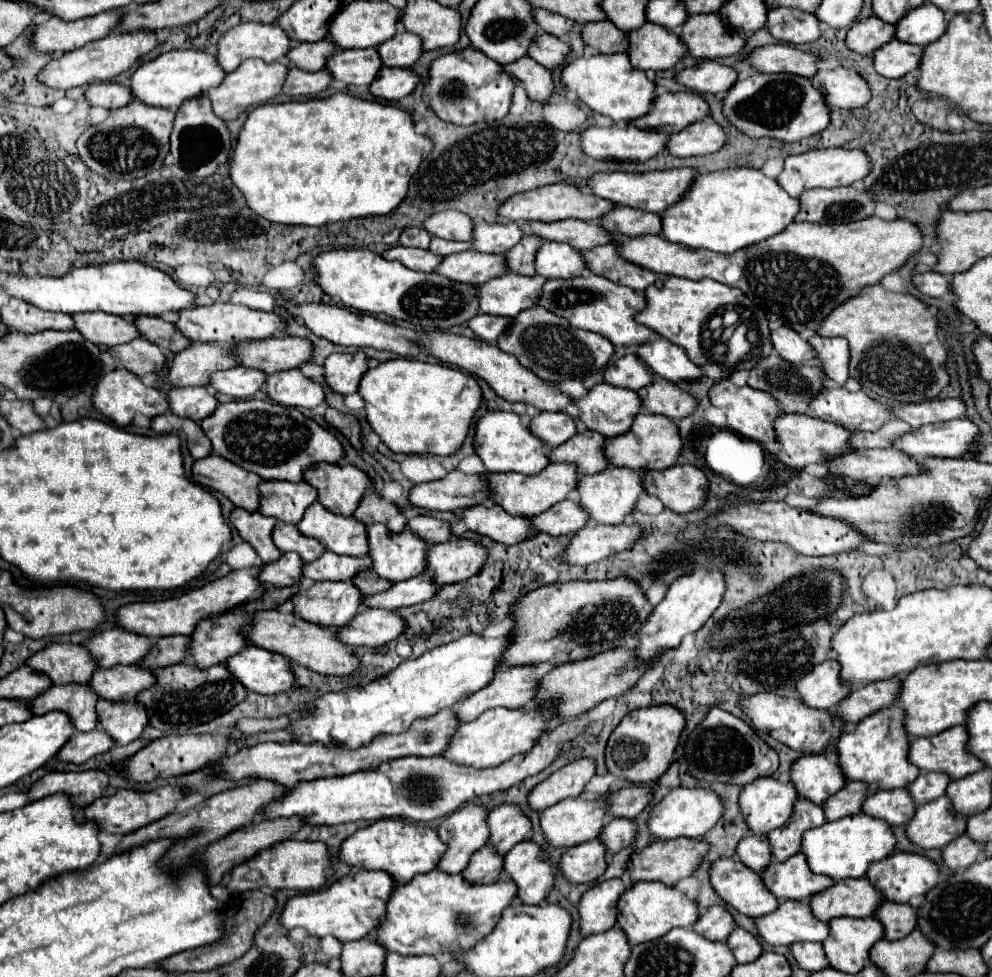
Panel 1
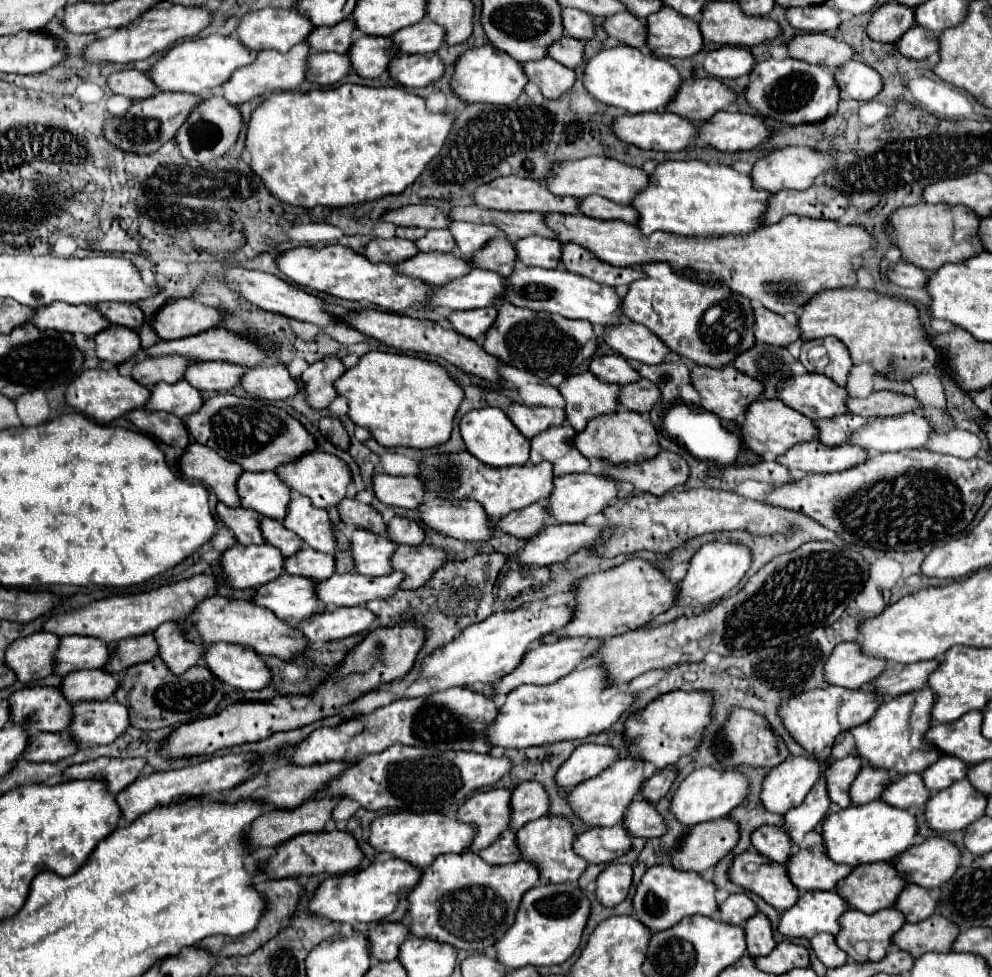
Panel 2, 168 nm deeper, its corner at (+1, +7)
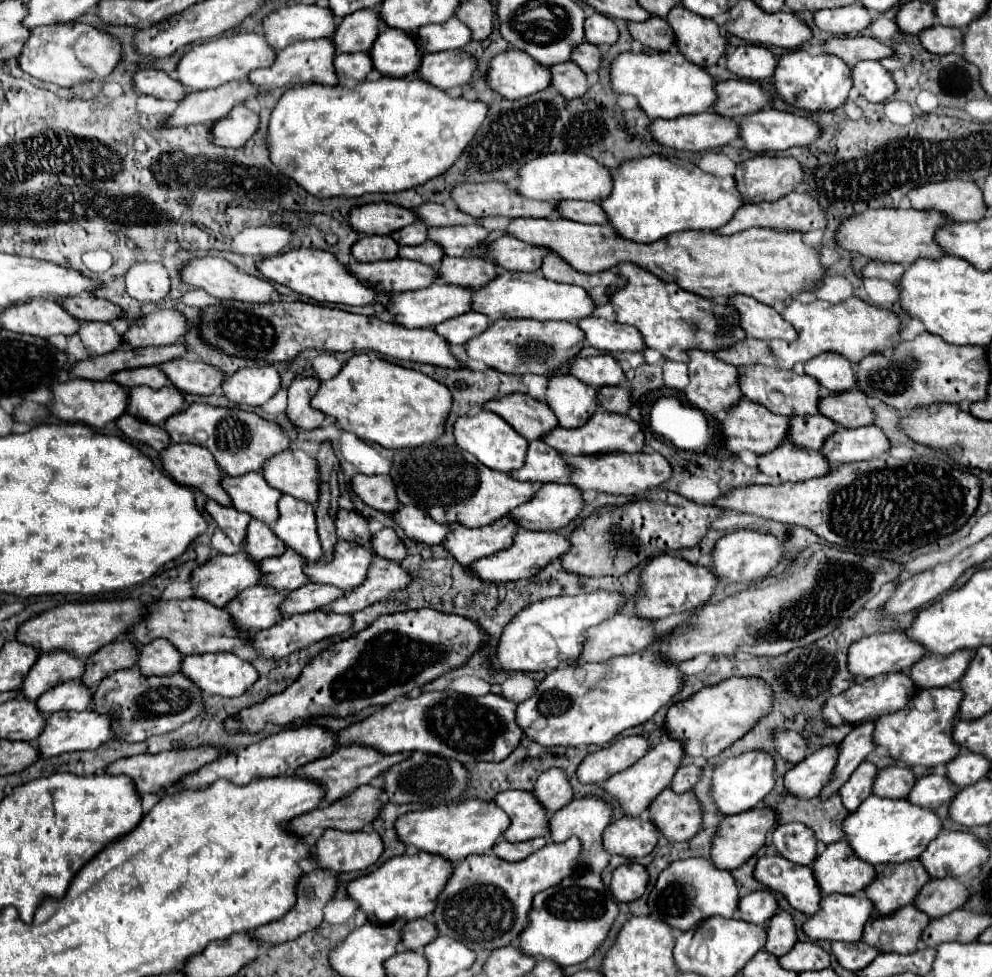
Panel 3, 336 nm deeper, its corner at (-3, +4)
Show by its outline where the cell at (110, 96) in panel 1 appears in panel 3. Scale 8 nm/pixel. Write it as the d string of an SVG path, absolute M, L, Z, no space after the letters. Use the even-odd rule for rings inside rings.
M139 70L133 76L133 86L139 94L155 96L159 100L181 100L185 96L185 88L159 70Z

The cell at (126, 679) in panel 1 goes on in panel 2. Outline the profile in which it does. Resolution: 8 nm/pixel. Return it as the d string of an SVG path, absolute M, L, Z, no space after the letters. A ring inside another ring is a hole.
M85 669L67 673L61 681L61 693L71 705L77 701L105 701L117 685L119 681L105 669Z

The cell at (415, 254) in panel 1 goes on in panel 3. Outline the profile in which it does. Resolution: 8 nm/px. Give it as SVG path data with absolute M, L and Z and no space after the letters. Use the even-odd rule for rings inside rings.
M363 236L353 244L351 252L357 262L395 260L399 256L399 244L391 236Z

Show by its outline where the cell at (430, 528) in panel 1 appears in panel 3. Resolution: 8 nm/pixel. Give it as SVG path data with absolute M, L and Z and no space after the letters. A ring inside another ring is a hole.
M383 528L381 532L373 534L371 550L381 558L389 558L389 560L397 560L397 562L407 556L407 548L405 548L403 540L395 534L393 528Z

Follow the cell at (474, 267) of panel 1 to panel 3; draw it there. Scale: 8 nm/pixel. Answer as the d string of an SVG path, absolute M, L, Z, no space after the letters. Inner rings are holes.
M387 260L387 262L373 262L361 264L355 262L349 270L369 284L385 292L407 292L407 290L421 290L435 282L437 272L433 266L419 264L415 260Z

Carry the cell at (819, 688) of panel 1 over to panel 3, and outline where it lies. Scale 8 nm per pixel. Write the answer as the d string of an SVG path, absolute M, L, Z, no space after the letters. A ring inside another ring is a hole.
M897 632L897 636L873 634L849 646L847 670L859 678L875 678L909 670L909 664L917 662L923 654L921 644L909 640L903 632Z

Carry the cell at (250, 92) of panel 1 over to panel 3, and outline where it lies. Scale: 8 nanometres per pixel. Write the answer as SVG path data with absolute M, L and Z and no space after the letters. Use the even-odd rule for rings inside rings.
M319 38L311 42L295 42L293 46L287 46L277 52L277 58L271 66L253 70L247 80L255 84L257 88L281 88L281 86L297 86L297 84L327 84L333 86L337 84L335 68L333 68L333 56L335 56L335 46L331 38Z

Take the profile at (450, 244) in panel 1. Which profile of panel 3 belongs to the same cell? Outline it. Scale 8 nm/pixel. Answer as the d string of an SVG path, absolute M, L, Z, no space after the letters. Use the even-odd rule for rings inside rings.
M425 240L421 246L401 246L399 256L407 258L407 260L417 260L417 262L423 262L423 264L429 264L429 266L437 268L441 264L445 252L433 240Z

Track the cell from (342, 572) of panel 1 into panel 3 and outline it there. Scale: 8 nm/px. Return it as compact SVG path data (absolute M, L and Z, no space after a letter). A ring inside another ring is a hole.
M287 548L287 552L283 556L265 558L259 564L261 564L261 572L263 572L261 582L265 582L273 588L293 592L309 582L309 576L305 576L305 572L303 572L307 560L303 556L299 556L297 552L293 552L291 548Z

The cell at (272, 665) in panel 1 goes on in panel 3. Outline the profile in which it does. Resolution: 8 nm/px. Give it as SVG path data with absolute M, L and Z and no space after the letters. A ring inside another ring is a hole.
M221 652L221 654L193 654L187 656L181 664L181 672L191 678L203 692L217 694L217 696L241 696L247 692L249 686L253 686L259 678L257 670L253 668L251 662L241 660L237 654L231 652Z

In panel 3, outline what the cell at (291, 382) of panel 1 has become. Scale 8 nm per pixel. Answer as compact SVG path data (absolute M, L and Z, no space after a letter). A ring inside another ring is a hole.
M257 366L237 370L233 376L225 378L223 394L235 404L261 406L271 400L281 388L281 378L275 366Z

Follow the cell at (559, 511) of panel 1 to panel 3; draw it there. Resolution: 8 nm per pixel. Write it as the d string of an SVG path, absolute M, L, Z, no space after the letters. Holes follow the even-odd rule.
M505 516L485 528L465 528L455 526L443 546L455 556L461 564L471 564L473 560L491 556L503 548L513 544L513 536L517 534L519 526L513 518Z

